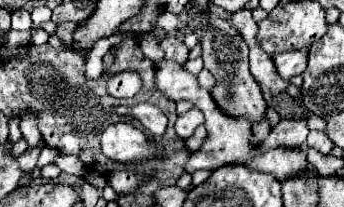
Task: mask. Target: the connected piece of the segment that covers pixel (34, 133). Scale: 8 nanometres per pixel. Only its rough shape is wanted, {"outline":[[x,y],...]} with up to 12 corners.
{"outline":[[32,113],[20,117],[20,129],[28,147],[44,145]]}

